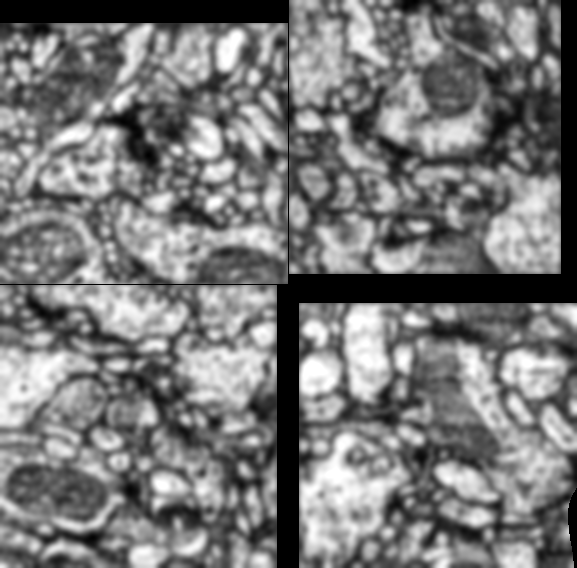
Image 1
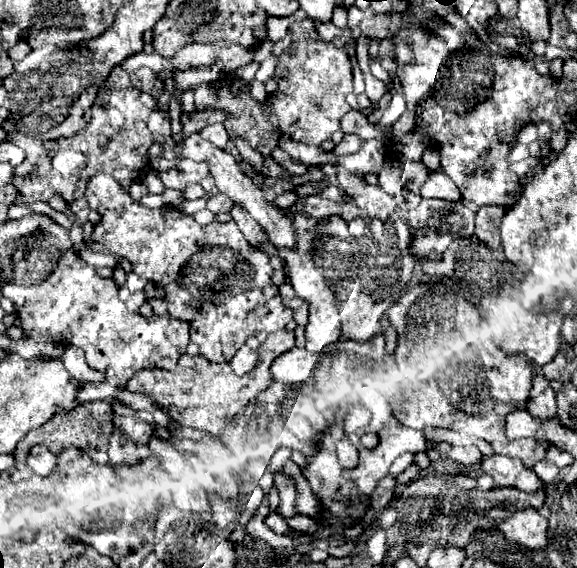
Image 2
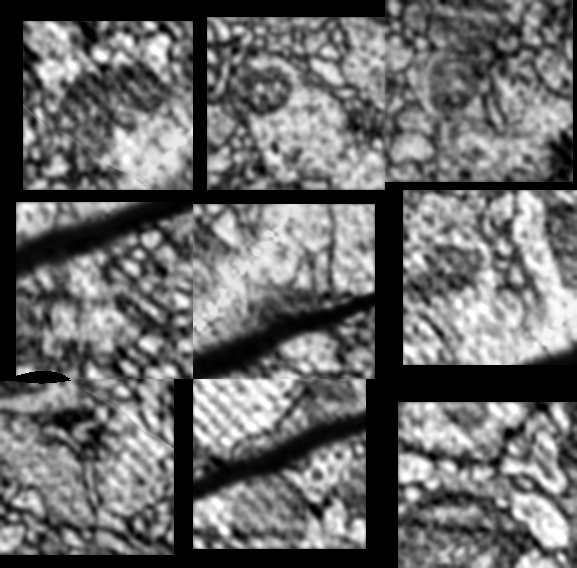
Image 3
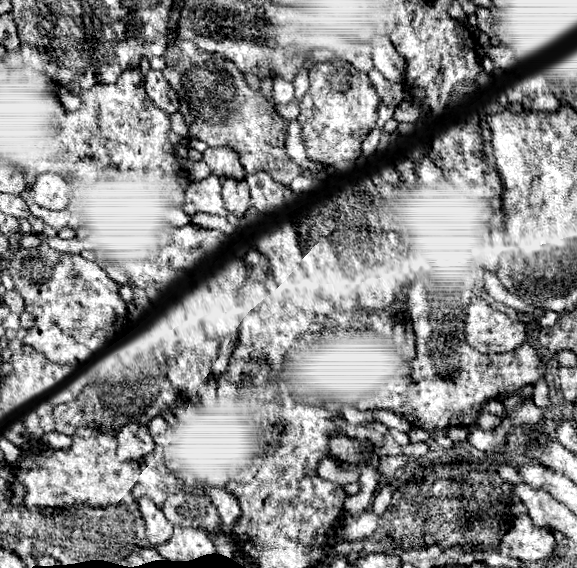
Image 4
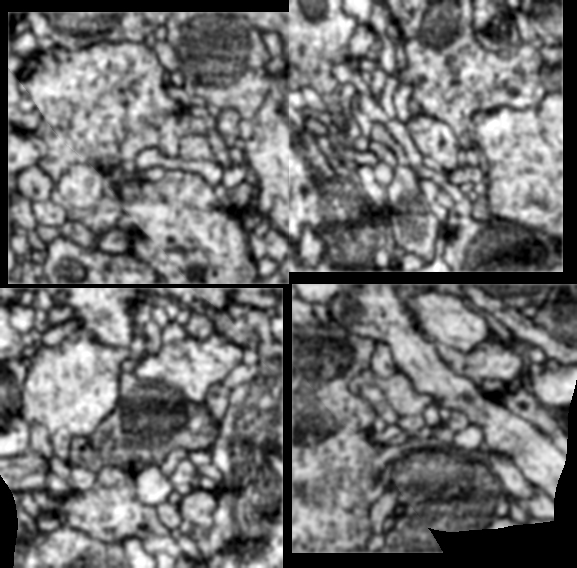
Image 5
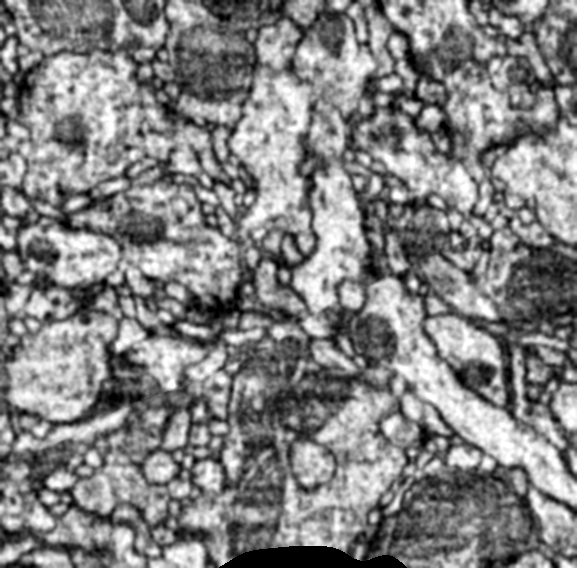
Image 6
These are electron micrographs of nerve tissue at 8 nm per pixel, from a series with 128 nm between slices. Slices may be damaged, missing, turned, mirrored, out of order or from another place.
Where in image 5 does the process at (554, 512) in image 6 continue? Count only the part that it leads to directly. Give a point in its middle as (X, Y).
(543, 507)

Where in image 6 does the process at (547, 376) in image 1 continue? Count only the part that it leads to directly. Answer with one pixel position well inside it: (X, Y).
(478, 358)

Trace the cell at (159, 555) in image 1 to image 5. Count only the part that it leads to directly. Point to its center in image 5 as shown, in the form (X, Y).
(145, 565)

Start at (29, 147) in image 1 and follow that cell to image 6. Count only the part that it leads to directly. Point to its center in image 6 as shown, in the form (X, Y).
(12, 170)

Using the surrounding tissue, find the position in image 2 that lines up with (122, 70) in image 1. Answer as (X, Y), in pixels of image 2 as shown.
(103, 69)

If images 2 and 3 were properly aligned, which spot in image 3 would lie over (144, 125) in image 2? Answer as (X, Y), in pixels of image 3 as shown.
(553, 118)

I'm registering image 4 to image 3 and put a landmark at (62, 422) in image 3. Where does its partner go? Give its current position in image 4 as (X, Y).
(258, 74)

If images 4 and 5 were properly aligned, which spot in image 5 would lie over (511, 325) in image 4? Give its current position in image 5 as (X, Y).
(486, 320)

